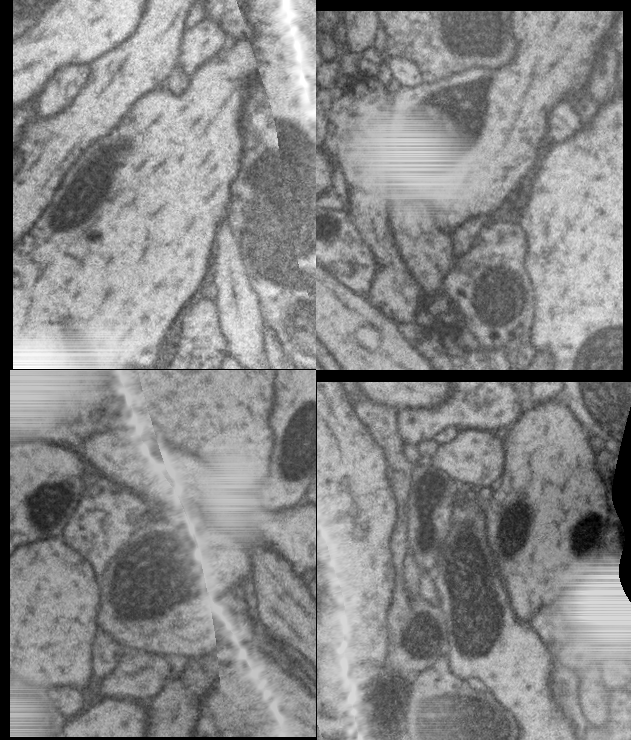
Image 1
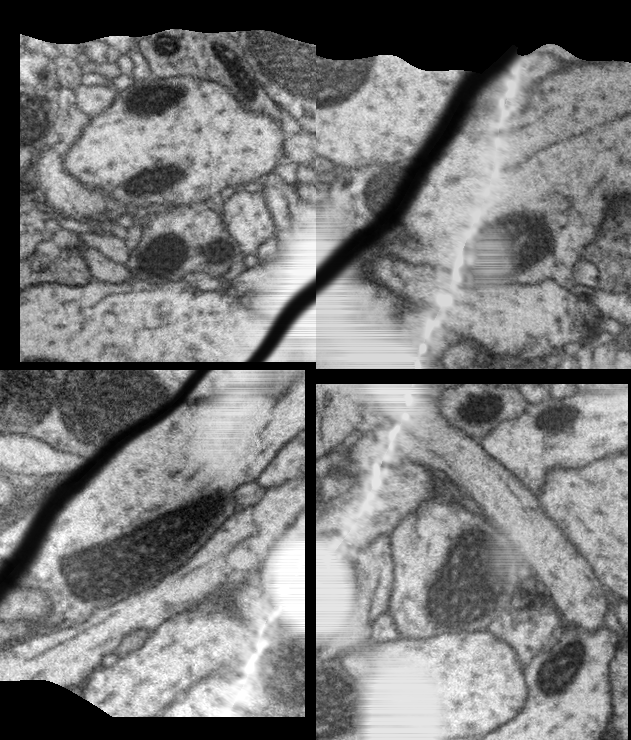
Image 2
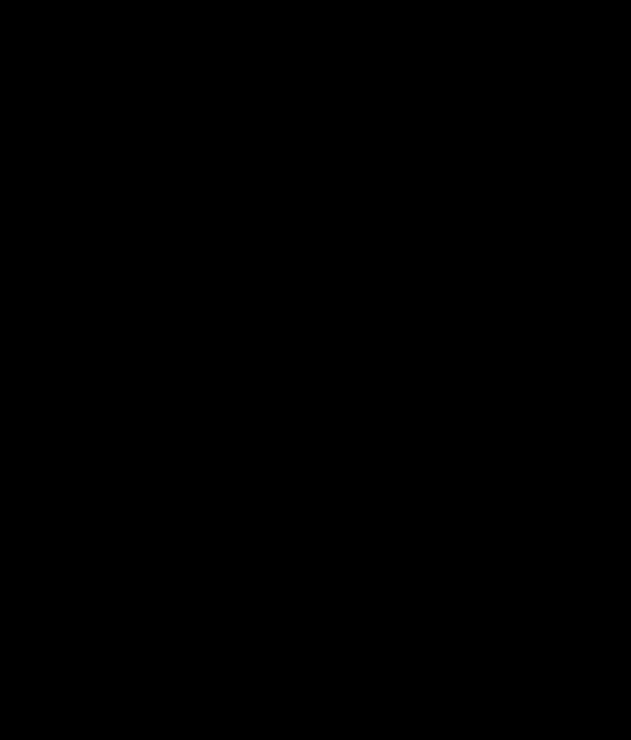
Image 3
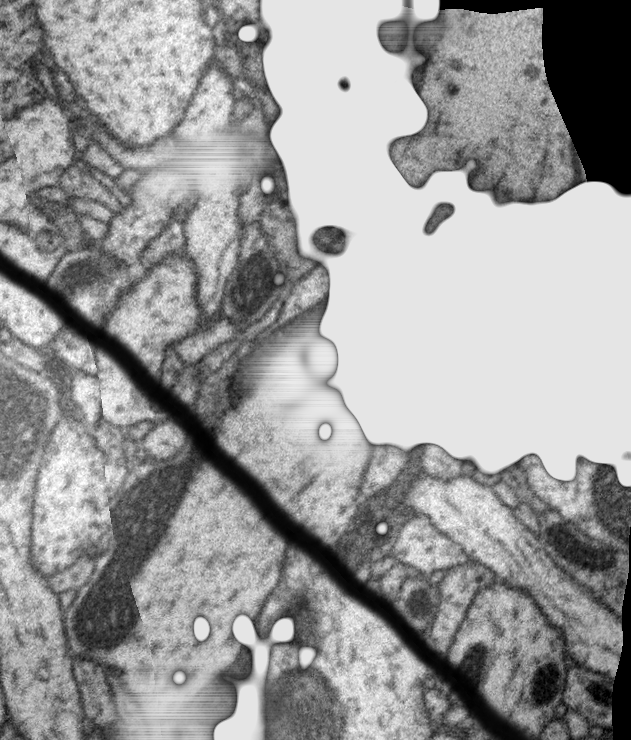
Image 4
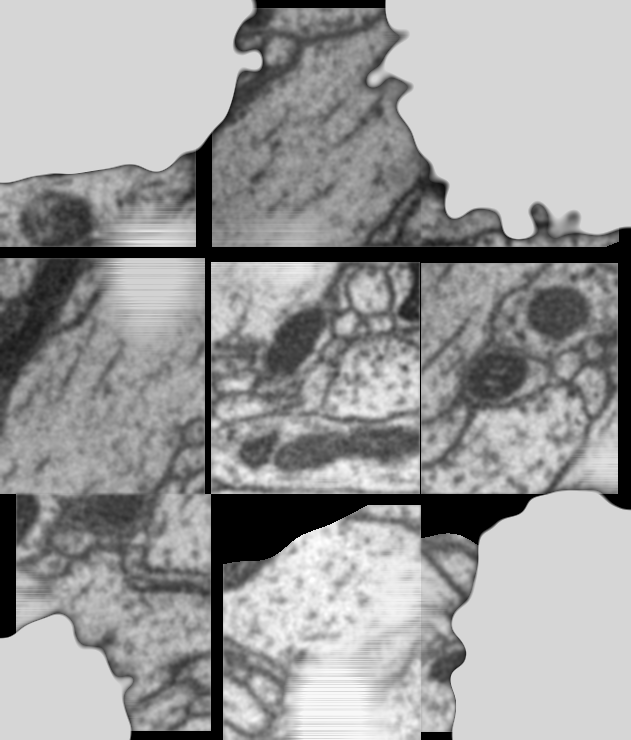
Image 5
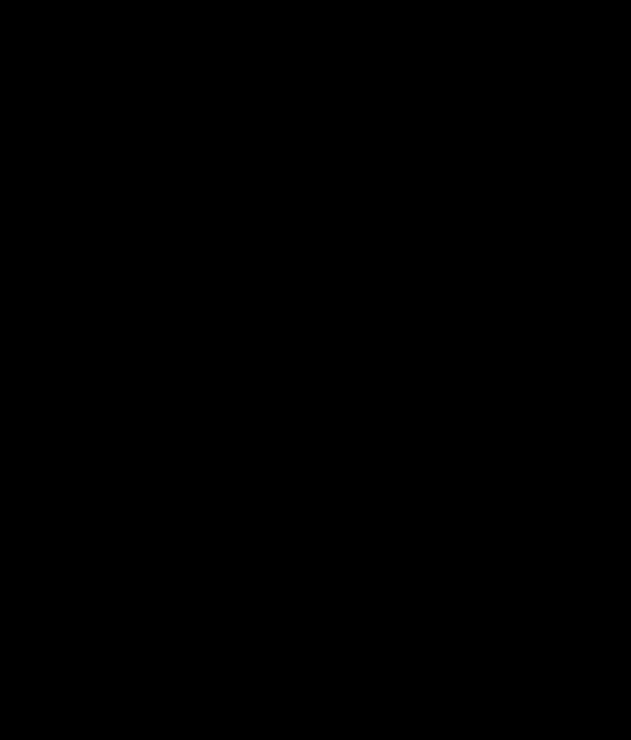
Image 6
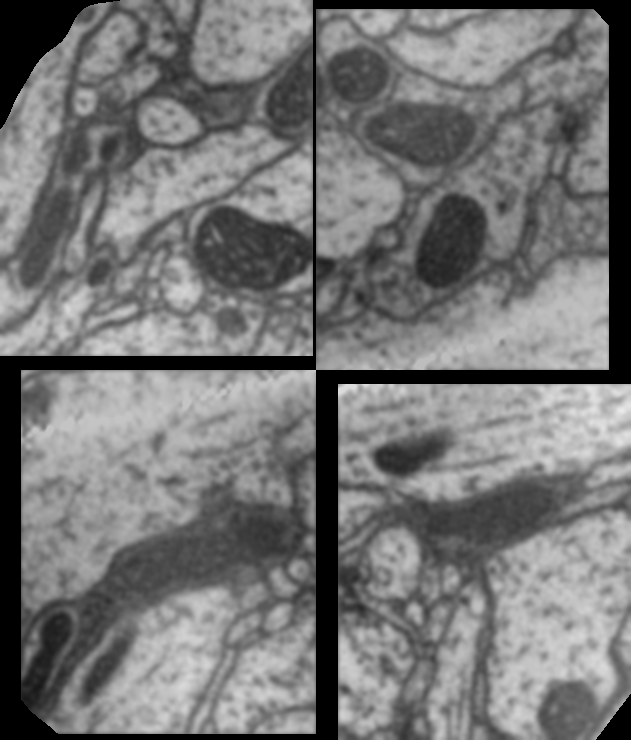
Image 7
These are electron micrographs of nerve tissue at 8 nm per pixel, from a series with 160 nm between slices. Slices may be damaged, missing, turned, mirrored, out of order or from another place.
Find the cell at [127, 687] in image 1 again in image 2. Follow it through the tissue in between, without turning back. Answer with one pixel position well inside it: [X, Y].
[374, 579]

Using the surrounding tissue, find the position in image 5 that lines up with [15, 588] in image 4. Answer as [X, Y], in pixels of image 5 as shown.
[312, 458]

